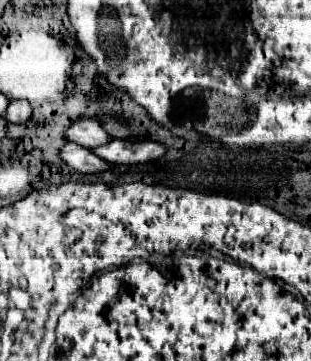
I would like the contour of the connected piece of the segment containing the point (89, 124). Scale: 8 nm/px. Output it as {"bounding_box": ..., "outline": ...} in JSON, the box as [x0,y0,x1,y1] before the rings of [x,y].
{"bounding_box":[65,119,113,149],"outline":[[[81,119],[69,127],[65,133],[69,141],[75,141],[79,145],[85,145],[89,149],[97,145],[105,145],[107,141],[113,141],[113,137],[105,131],[105,127],[97,119]]]}

